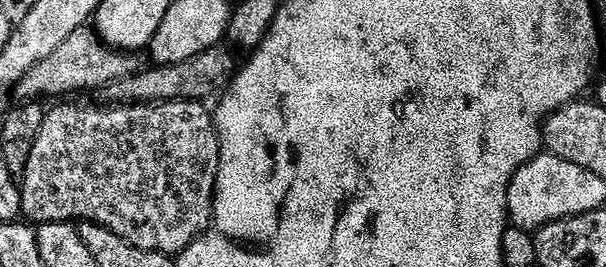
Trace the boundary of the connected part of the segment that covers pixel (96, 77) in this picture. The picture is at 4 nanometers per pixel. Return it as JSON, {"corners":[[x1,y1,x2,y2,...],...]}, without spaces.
{"corners":[[87,25,76,29,56,53,48,60,50,67,50,91,62,97,74,97,77,91,86,91,90,83,118,83,125,75,141,72,144,64,138,60,139,56,127,53,117,47,111,47,93,26]]}

